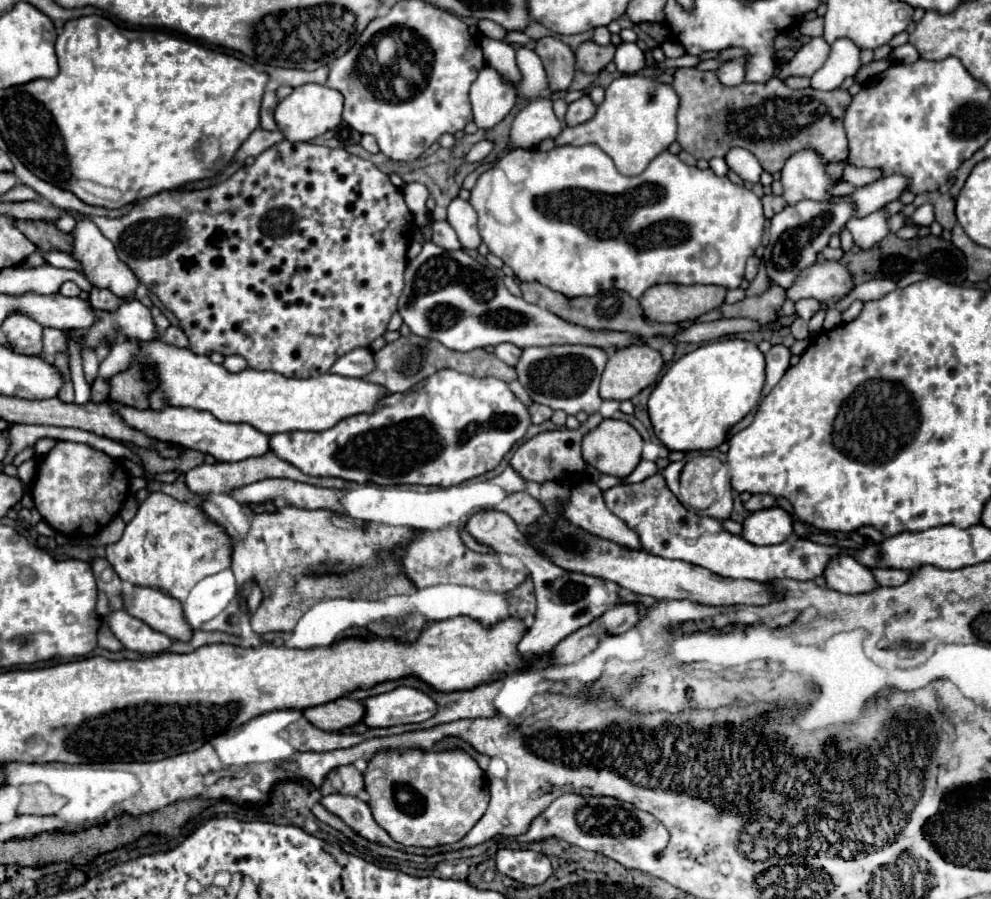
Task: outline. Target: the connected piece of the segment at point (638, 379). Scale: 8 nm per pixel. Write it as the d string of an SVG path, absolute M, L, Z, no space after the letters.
M630 345L614 351L602 375L600 397L616 401L636 397L658 379L662 365L662 355L650 345Z

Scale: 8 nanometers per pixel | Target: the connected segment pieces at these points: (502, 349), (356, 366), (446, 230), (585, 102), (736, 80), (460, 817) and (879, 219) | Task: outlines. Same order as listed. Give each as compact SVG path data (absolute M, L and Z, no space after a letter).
M500 343L500 345L496 345L496 351L494 351L494 355L510 367L516 367L516 361L520 359L520 353L522 353L522 349L512 345L512 343Z
M368 347L352 349L350 353L342 355L332 367L332 373L346 375L346 377L366 377L374 369L374 357Z
M432 221L432 243L442 249L462 249L456 231L446 221Z
M584 95L582 99L570 103L568 113L566 113L566 125L574 127L584 121L590 121L594 117L594 113L596 113L596 105L592 103L592 99L588 95Z
M728 61L716 71L716 75L724 85L740 85L744 81L744 73L746 73L746 65L740 61Z
M382 749L368 761L364 789L370 795L368 807L376 823L400 845L436 847L460 841L484 815L488 807L488 781L478 763L462 749L424 751L424 749Z
M878 209L876 213L870 213L868 217L852 217L846 223L846 229L852 233L854 243L860 249L870 249L872 245L876 245L882 237L890 233L886 209Z

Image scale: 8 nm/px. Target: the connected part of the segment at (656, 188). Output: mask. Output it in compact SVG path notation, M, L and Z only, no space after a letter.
M582 145L582 147L554 147L552 151L536 151L536 149L514 149L506 153L492 169L488 169L484 175L480 175L476 187L470 191L470 203L478 211L478 227L482 241L488 245L490 253L500 257L508 267L514 269L516 277L520 281L538 281L552 291L560 291L566 297L584 297L584 295L596 295L598 291L606 289L622 289L630 293L632 297L640 299L644 291L652 285L658 283L678 283L678 285L722 285L726 289L736 289L740 281L744 279L744 263L746 259L758 249L762 243L764 235L764 223L766 217L762 213L762 203L760 199L746 189L744 185L734 185L728 177L716 177L712 169L698 169L698 167L688 167L678 159L678 155L672 155L668 151L660 153L658 157L652 159L652 163L646 167L644 173L636 177L626 177L618 173L614 161L598 147L598 145Z

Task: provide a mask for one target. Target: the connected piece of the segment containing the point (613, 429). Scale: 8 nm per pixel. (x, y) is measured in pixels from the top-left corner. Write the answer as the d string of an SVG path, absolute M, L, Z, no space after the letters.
M604 419L596 429L588 431L582 441L582 457L586 463L596 467L600 473L614 477L628 477L642 459L642 437L640 433L626 421Z

